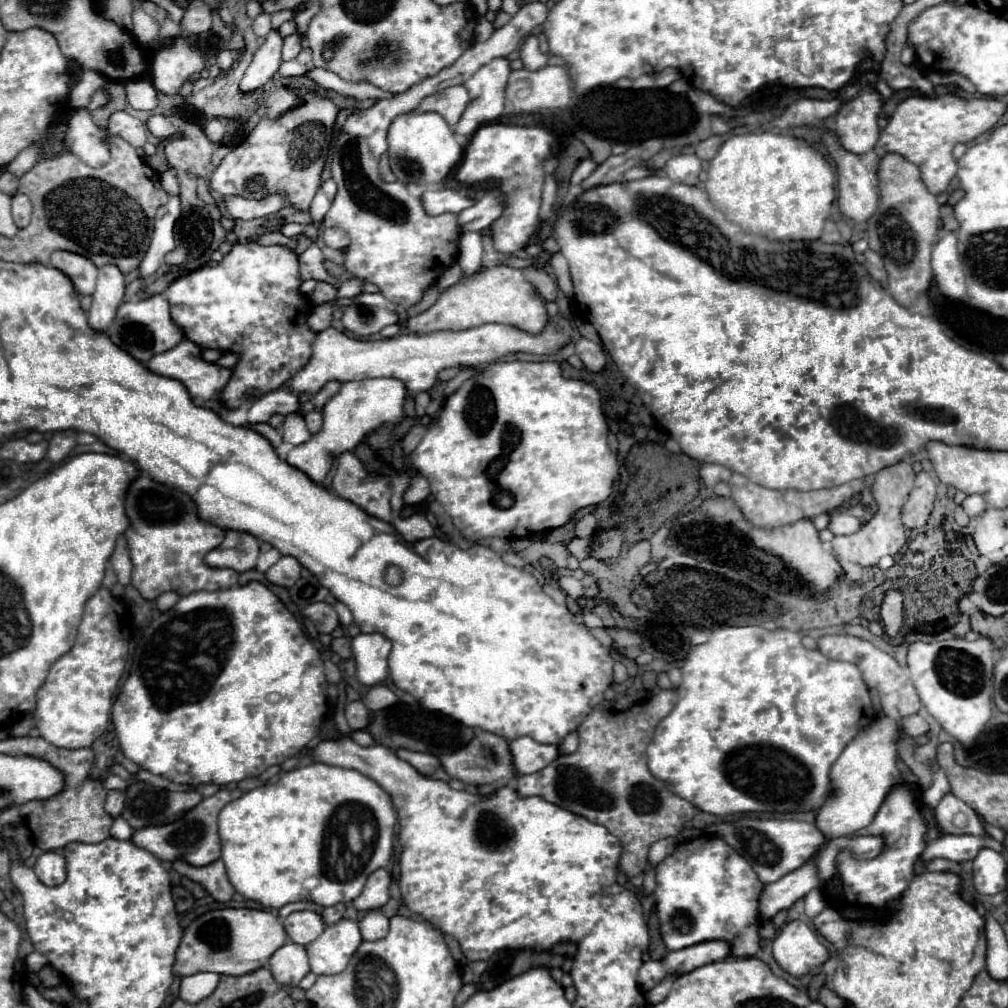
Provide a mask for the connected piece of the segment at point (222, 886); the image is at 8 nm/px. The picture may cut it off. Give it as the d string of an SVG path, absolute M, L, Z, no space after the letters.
M175 860L173 868L181 874L191 878L193 882L199 882L217 902L229 902L233 896L233 886L227 880L227 872L225 872L225 864L223 860L215 860L211 862L211 866L191 866L183 860Z

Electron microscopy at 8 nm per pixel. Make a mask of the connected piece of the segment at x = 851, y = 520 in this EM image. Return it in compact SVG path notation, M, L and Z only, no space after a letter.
M835 512L831 514L831 520L829 520L829 530L839 536L839 534L853 534L857 532L859 528L863 526L863 522L851 514L845 514L845 512Z

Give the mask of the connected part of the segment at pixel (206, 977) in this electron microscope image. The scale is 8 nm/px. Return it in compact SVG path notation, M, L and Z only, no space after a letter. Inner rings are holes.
M199 972L199 974L191 974L187 978L181 978L179 998L189 1004L201 1002L217 988L217 982L219 982L219 976L211 974L211 972Z

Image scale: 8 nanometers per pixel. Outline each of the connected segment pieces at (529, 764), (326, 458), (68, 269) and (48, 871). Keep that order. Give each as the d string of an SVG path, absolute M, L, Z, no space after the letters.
M521 736L513 742L509 742L509 750L511 750L513 762L515 762L517 776L539 772L543 766L551 764L559 756L557 746L539 744L529 736Z
M365 378L359 382L345 382L341 390L325 404L323 408L323 428L315 436L311 436L307 442L295 446L287 454L287 462L295 466L297 470L305 472L315 484L321 484L327 472L333 466L333 460L347 452L353 450L359 442L365 440L365 436L373 430L377 430L381 424L391 422L397 424L405 412L403 412L403 402L405 402L405 386L403 382L395 378Z
M57 250L51 254L51 266L61 270L71 280L79 296L91 296L95 292L97 266L89 258L83 258L73 252Z
M45 852L37 858L37 864L33 866L37 878L45 884L45 886L57 886L63 884L67 878L67 870L65 870L65 858L61 852Z

